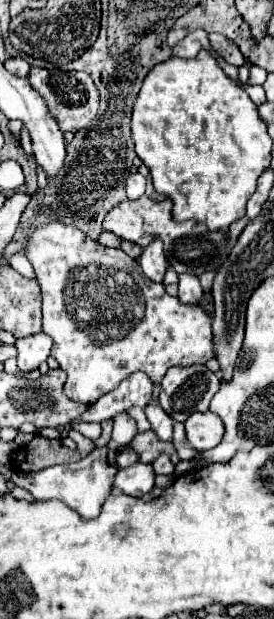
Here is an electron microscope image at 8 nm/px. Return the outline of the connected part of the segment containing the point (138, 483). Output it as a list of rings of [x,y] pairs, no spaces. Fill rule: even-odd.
[[[140,461],[130,467],[118,469],[118,473],[114,475],[112,487],[124,491],[126,495],[142,497],[142,495],[150,493],[154,487],[154,469],[152,469],[152,465],[144,465]]]

